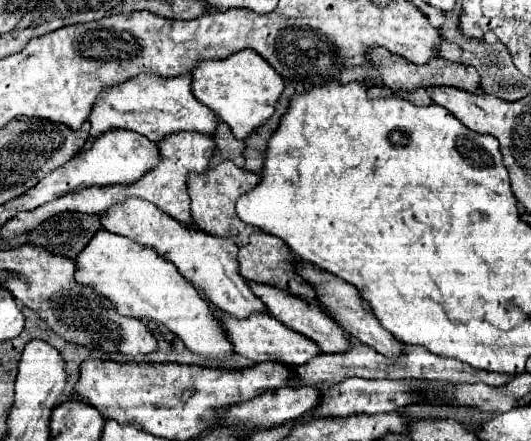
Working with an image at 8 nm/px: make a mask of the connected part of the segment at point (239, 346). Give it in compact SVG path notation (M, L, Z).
M219 313L219 317L223 321L227 335L231 335L235 351L239 355L251 359L253 363L279 361L279 363L289 363L289 365L303 365L303 363L311 361L313 357L321 355L321 349L317 347L317 343L313 343L305 335L295 333L293 329L281 325L279 319L275 319L271 315L251 315L249 319L243 319L243 321L223 315L223 313Z

